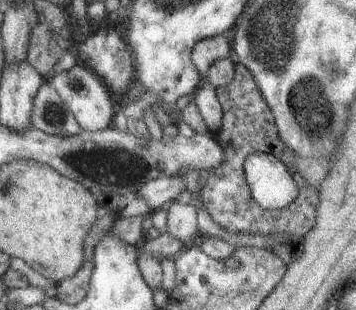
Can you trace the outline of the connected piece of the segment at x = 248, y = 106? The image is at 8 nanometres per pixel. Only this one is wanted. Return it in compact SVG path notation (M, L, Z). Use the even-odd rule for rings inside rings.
M237 62L231 83L216 86L215 91L223 110L223 117L221 119L222 128L213 134L221 144L221 149L225 147L225 151L223 151L223 161L217 167L211 167L208 170L208 179L200 193L207 213L217 225L232 233L254 235L288 233L302 239L315 225L316 208L320 202L320 189L317 188L317 195L315 195L315 187L305 183L304 178L293 167L294 157L298 159L300 156L296 153L292 155L289 147L282 141L273 111L261 95L253 74L243 64ZM255 152L276 153L281 161L289 165L299 191L297 199L293 203L289 203L287 207L266 210L253 199L249 183L247 183L244 161L247 156Z

